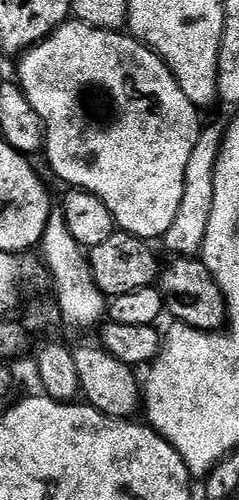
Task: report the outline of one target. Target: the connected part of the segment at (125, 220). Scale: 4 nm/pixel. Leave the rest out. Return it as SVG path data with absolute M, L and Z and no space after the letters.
M68 20L67 24L55 30L39 45L34 45L22 54L19 65L18 84L23 93L33 103L37 115L41 115L43 126L47 132L45 158L51 164L51 169L71 189L84 189L87 193L97 195L105 207L115 217L115 224L124 233L132 233L135 237L144 239L162 239L173 227L173 219L177 219L177 210L181 208L181 195L185 195L185 171L189 167L189 158L193 156L193 147L197 147L201 124L199 125L200 110L187 98L185 91L177 83L177 79L169 71L169 67L156 53L136 41L134 37L123 31L114 29L94 29L84 25L82 21Z

